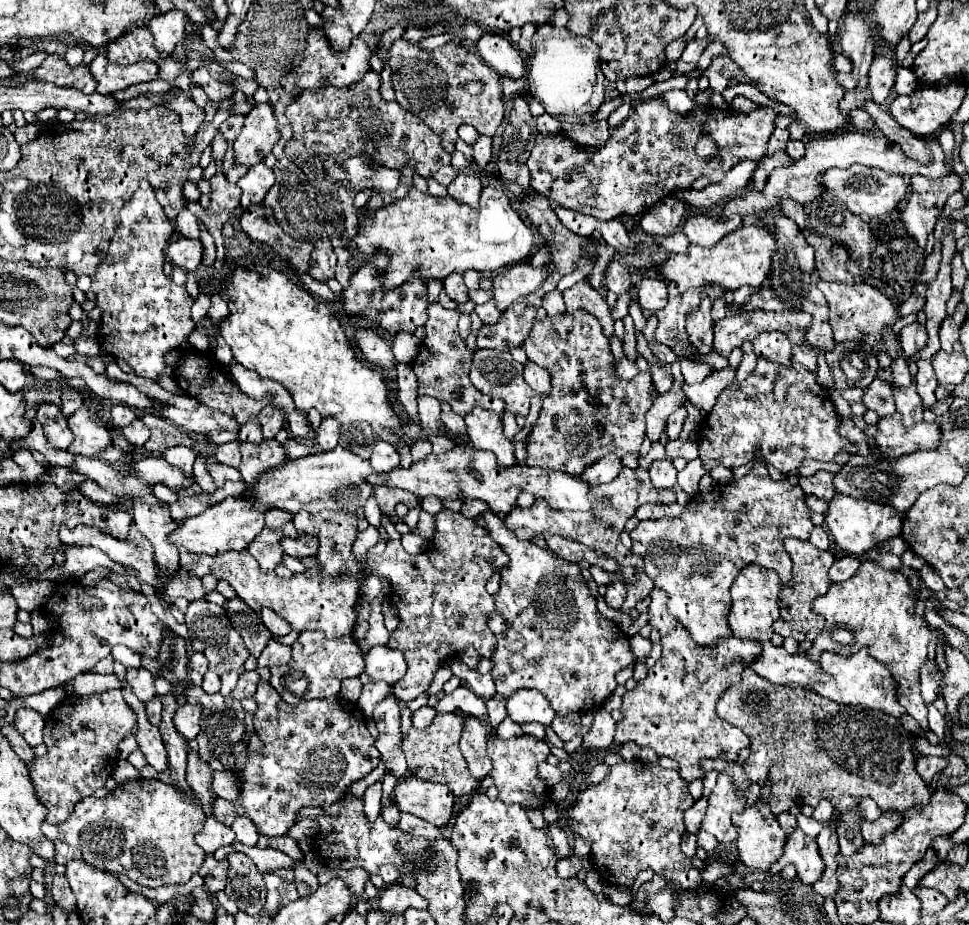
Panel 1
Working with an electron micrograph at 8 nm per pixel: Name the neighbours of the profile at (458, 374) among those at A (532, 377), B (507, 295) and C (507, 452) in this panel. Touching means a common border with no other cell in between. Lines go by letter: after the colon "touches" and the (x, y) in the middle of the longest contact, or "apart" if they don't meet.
A: apart
B: apart
C: touches (484, 408)

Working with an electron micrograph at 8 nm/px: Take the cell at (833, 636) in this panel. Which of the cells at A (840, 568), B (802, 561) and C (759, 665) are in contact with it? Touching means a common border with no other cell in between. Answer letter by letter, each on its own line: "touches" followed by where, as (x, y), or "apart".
A: touches (851, 576)
B: touches (818, 613)
C: touches (809, 659)

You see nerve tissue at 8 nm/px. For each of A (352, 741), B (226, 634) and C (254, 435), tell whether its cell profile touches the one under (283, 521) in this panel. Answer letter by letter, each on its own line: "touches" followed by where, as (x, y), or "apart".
A: apart
B: apart
C: apart

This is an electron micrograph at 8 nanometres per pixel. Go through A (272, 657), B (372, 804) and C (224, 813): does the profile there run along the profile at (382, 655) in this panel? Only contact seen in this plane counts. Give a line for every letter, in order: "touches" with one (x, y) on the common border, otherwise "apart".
A: apart
B: apart
C: apart

